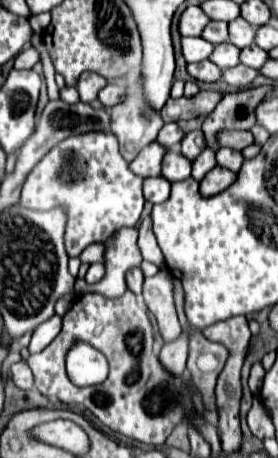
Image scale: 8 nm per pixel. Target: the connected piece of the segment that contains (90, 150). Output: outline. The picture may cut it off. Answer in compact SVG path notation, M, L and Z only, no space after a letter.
M87 132L65 138L37 162L23 184L21 204L33 210L63 206L67 212L65 248L69 256L79 256L89 244L105 242L119 228L139 222L145 204L141 184L143 178L129 172L111 132Z

